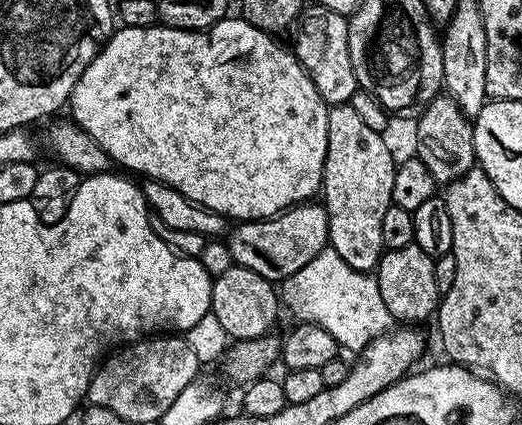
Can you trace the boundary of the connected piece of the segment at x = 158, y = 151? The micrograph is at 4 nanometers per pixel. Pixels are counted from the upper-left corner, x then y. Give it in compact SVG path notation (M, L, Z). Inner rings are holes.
M227 17L221 19L216 25L207 27L205 31L185 31L184 29L176 29L175 27L163 27L155 25L153 27L123 27L119 26L117 30L111 34L107 39L106 44L102 46L97 57L88 65L88 69L84 69L84 73L80 77L80 81L76 81L76 85L70 94L70 101L68 104L69 114L72 116L73 122L77 123L79 127L83 127L88 133L88 137L92 137L96 141L96 145L100 145L100 149L104 149L107 155L115 164L119 163L127 172L139 171L139 176L155 179L161 183L172 185L172 189L176 189L180 193L184 193L184 197L188 197L194 203L199 203L202 207L207 207L209 211L215 211L218 215L226 216L230 221L249 221L251 219L271 219L273 215L278 215L282 211L286 211L289 207L297 207L299 203L304 203L313 200L315 196L322 190L322 174L324 173L324 157L328 149L328 104L322 100L320 93L316 89L316 85L308 77L308 73L298 63L297 55L286 51L280 44L274 43L276 41L273 34L267 34L261 31L255 25L250 25L248 21L241 17Z

